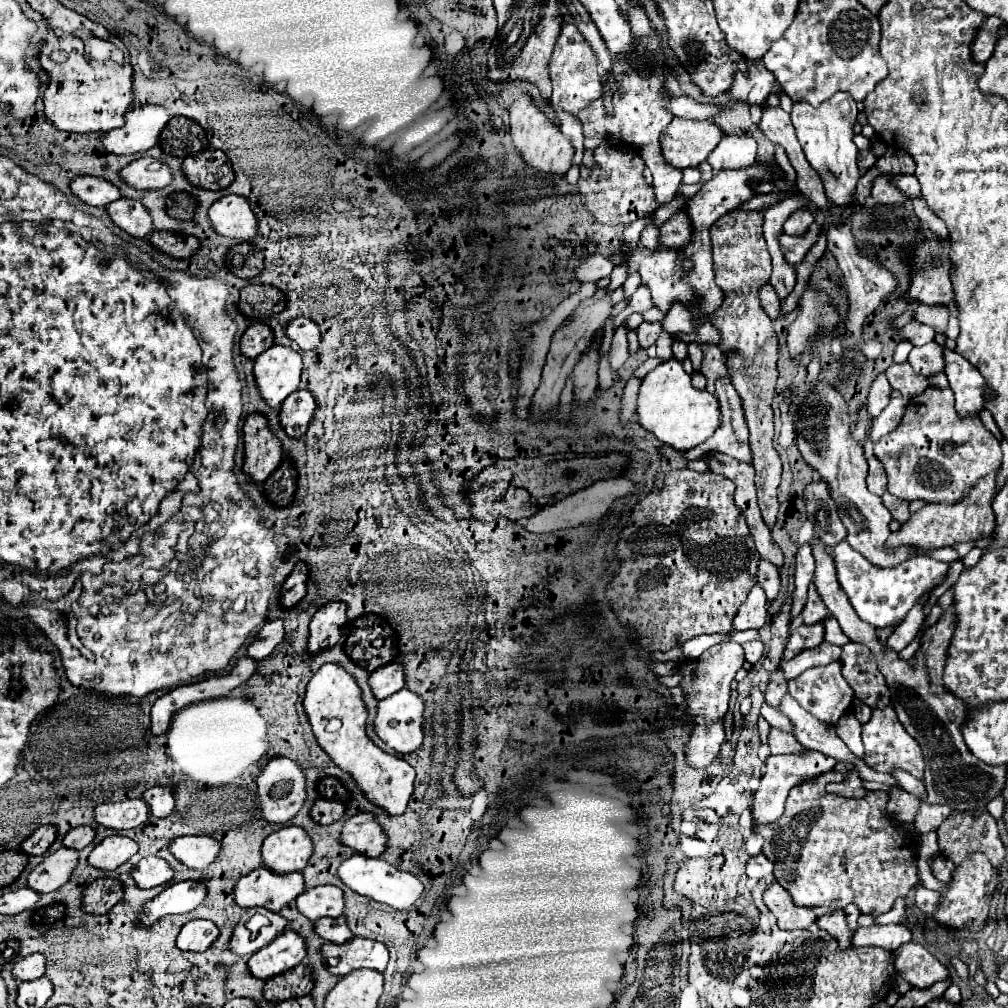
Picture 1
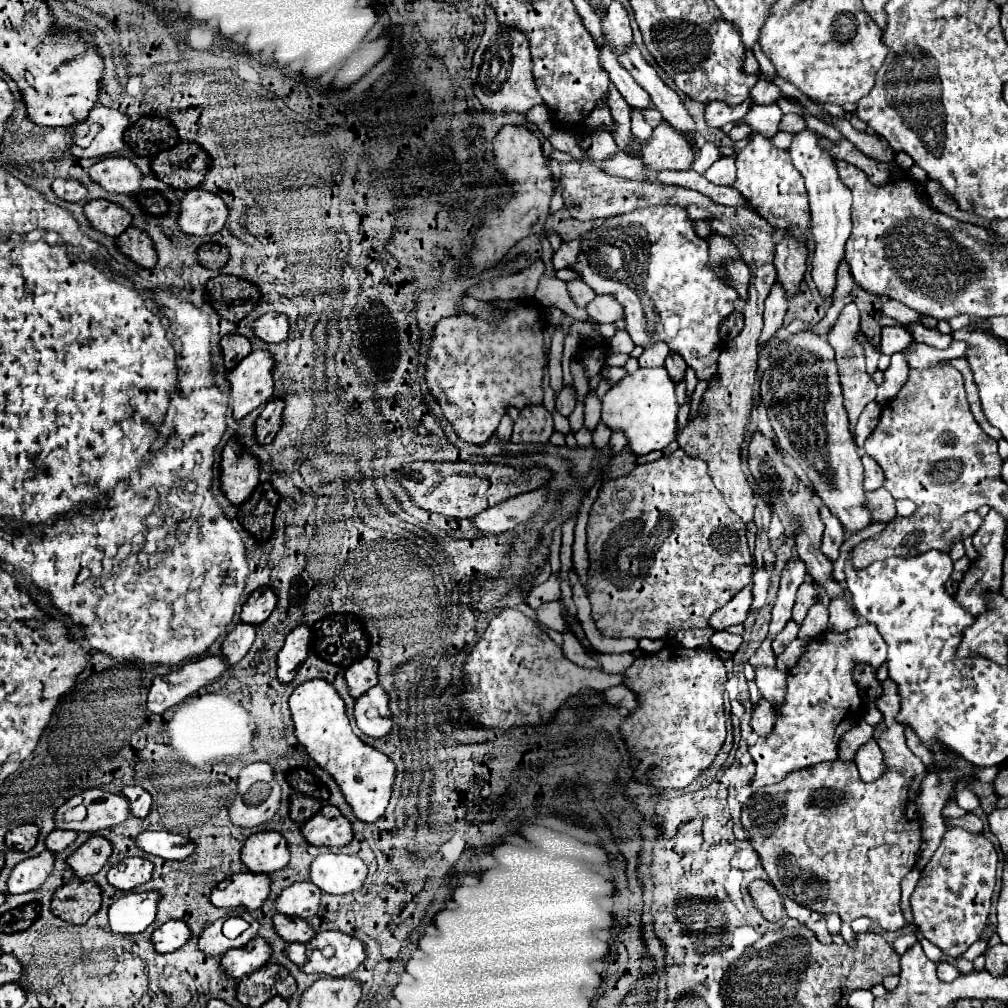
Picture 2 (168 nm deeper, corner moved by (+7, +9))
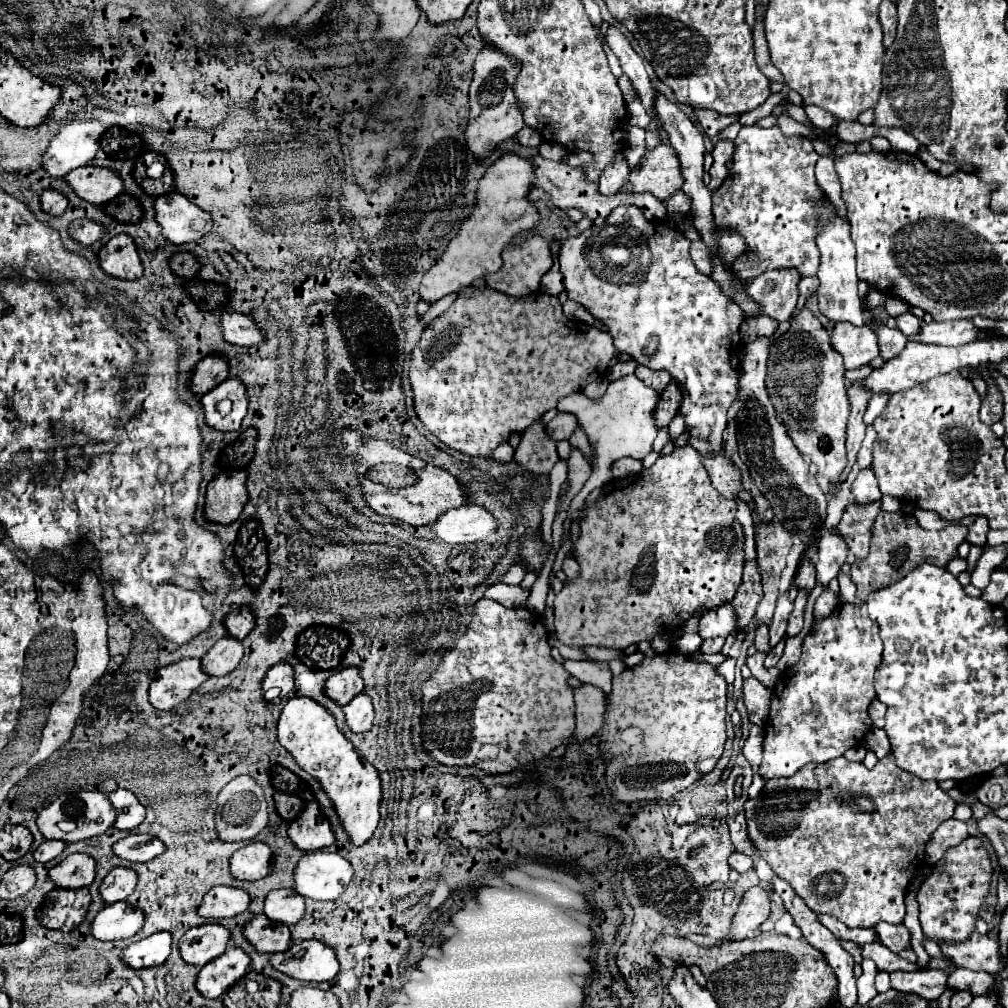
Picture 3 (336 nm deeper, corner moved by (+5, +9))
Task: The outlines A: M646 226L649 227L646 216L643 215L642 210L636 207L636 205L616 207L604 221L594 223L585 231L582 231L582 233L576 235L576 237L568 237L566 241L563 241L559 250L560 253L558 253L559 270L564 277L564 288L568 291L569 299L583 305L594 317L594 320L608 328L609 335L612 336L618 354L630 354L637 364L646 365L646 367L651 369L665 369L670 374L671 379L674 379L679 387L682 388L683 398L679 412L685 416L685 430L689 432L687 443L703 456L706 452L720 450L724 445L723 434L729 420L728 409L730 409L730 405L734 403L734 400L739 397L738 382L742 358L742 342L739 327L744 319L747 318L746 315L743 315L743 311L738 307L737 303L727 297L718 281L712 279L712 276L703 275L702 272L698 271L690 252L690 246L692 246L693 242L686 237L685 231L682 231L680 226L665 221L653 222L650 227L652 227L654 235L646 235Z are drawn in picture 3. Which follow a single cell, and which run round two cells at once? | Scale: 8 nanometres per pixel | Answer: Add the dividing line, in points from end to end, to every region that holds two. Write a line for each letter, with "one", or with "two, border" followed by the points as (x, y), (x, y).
A: one

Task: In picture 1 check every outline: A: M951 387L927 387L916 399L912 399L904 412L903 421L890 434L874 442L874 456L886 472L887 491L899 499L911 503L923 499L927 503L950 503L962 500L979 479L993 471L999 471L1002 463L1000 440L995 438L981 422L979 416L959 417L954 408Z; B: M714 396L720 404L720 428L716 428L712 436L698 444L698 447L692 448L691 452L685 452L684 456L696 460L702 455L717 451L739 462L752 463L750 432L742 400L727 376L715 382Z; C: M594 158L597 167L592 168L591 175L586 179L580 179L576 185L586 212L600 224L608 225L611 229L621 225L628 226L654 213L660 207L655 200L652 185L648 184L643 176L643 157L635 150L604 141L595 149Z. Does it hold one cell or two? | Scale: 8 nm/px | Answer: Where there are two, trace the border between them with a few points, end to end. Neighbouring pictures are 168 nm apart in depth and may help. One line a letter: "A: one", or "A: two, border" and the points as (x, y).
A: one
B: one
C: one

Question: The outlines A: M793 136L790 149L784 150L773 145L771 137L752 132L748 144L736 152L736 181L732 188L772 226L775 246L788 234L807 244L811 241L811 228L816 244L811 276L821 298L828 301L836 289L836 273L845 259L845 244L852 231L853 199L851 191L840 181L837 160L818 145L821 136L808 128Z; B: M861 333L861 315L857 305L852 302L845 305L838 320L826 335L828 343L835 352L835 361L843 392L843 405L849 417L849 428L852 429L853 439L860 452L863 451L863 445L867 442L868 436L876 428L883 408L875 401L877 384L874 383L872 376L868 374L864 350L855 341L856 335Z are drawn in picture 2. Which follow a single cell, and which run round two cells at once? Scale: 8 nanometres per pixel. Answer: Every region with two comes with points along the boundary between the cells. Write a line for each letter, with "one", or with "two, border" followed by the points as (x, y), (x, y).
A: two, border (789, 150), (790, 162), (799, 172), (804, 182), (811, 227)
B: two, border (874, 400), (859, 414), (852, 428)

